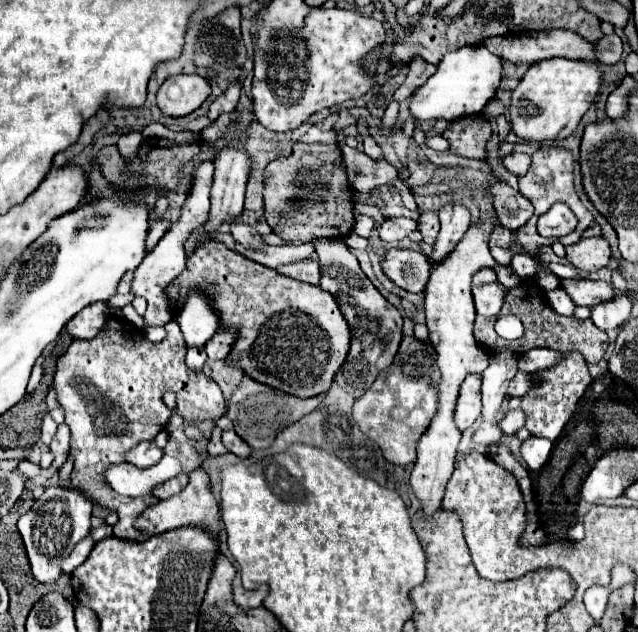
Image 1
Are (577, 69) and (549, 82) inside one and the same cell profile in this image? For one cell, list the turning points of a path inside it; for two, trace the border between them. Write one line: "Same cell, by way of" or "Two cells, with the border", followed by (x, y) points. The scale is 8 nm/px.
Same cell, by way of (564, 77)

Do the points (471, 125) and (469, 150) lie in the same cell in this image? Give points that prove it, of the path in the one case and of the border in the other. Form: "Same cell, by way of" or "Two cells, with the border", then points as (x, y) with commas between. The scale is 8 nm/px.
Same cell, by way of (468, 138)

